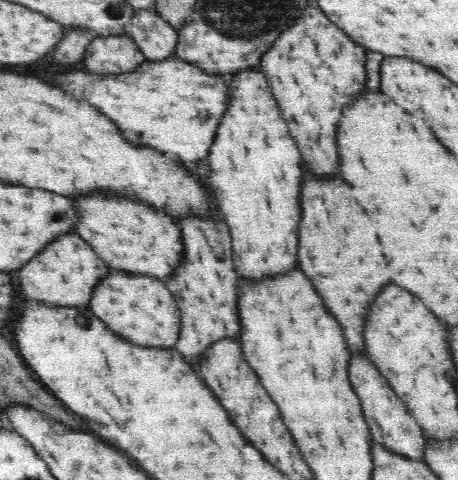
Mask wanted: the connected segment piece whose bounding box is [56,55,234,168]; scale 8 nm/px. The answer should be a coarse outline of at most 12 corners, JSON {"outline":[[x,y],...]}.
{"outline":[[178,55],[56,82],[130,140],[208,162],[234,78]]}

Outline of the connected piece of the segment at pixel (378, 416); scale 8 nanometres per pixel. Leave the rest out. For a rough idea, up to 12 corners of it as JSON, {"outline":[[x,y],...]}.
{"outline":[[368,357],[349,375],[375,444],[425,462],[427,438]]}

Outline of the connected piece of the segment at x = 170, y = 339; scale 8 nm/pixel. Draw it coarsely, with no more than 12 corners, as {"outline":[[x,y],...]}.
{"outline":[[112,272],[92,312],[120,340],[174,350],[181,312],[166,286]]}

